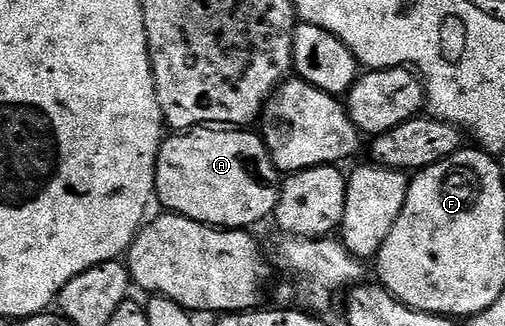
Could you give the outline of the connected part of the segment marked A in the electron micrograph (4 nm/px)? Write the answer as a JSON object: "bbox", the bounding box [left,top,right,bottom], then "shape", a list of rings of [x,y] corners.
{"bbox":[154,125,282,229],"shape":[[[197,125],[195,129],[186,129],[183,131],[173,132],[171,135],[165,136],[160,143],[160,154],[156,160],[156,191],[154,194],[157,202],[164,204],[163,208],[170,213],[177,213],[186,219],[194,219],[203,225],[215,225],[226,229],[248,229],[256,225],[259,221],[264,221],[273,216],[276,211],[276,204],[280,198],[280,186],[282,184],[282,174],[276,168],[274,159],[270,155],[270,151],[266,147],[263,137],[259,132],[249,131],[244,127],[213,127],[211,125]]]}

